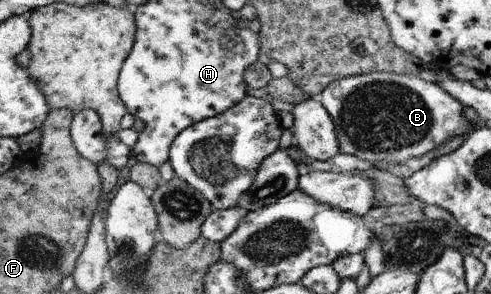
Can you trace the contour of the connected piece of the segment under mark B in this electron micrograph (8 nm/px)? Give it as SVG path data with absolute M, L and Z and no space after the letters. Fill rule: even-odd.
M370 72L360 75L342 77L332 81L320 95L319 103L328 111L334 121L340 154L354 155L358 159L369 161L388 161L388 163L404 163L406 159L421 157L424 153L436 149L448 139L458 135L470 135L473 127L471 121L463 114L464 106L450 93L444 91L438 82L428 83L415 75L396 75L394 72Z

